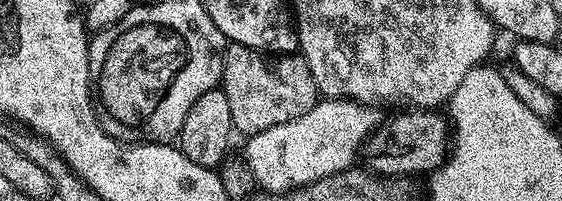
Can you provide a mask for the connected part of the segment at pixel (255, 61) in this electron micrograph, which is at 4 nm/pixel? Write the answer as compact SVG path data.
M227 43L226 53L222 55L220 87L228 98L234 128L246 132L247 137L260 130L272 130L272 126L280 126L283 122L292 122L292 118L300 118L300 114L308 114L320 99L312 70L308 70L308 62L300 54L267 58L261 51L243 44Z

